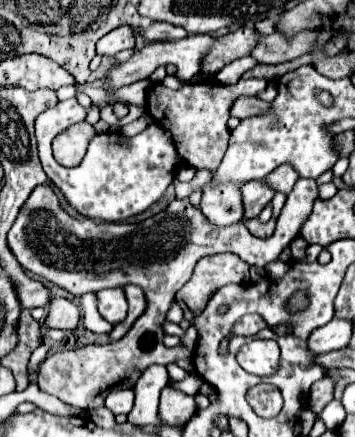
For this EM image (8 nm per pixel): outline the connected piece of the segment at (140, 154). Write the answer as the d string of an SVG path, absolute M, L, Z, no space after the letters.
M73 97L58 102L54 108L42 112L36 118L34 126L42 168L78 214L84 214L86 218L92 218L96 222L124 222L156 204L172 184L178 162L172 136L158 124L150 124L134 138L118 138L118 134L98 134L96 138L92 138L84 160L76 168L64 168L54 160L52 141L56 134L66 130L74 122L84 120L86 115L87 110Z

